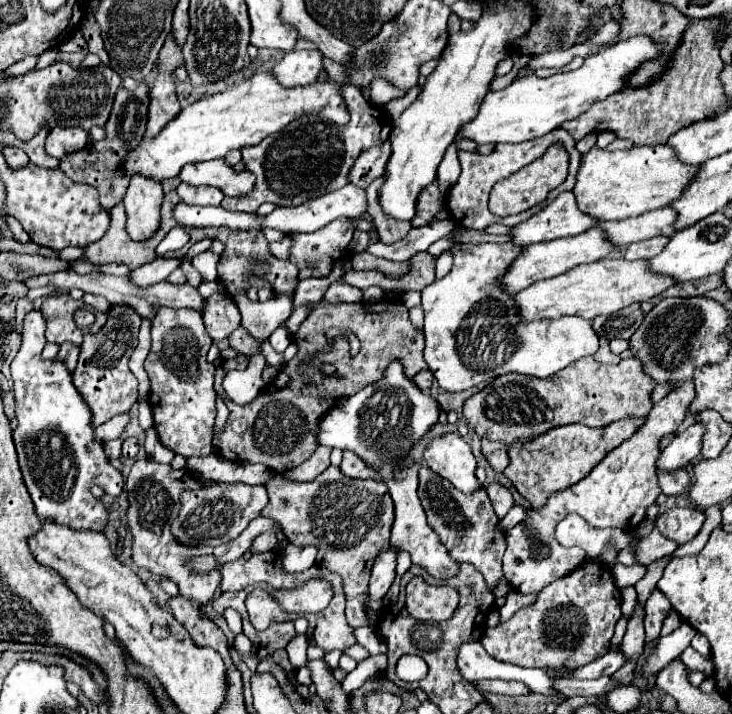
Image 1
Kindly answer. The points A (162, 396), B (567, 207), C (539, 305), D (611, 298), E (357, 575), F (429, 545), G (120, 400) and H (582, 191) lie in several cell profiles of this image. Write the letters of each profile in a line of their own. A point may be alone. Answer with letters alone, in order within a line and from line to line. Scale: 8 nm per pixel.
A
B
C D
E
F
G
H

